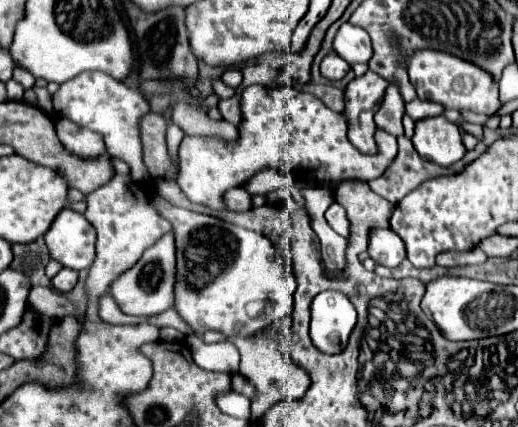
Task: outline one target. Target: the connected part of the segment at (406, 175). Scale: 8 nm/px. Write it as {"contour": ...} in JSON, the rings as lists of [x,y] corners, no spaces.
{"contour":[[[398,136],[398,146],[400,146],[400,152],[398,152],[394,164],[392,164],[392,166],[390,166],[380,178],[368,182],[370,188],[372,188],[372,192],[376,192],[378,196],[384,196],[384,198],[386,198],[388,202],[392,202],[392,204],[398,204],[408,192],[412,192],[414,188],[418,188],[418,184],[422,184],[422,182],[428,180],[428,178],[436,178],[436,176],[442,176],[442,174],[456,174],[456,172],[460,172],[462,166],[466,166],[470,160],[478,158],[478,156],[486,150],[484,142],[478,142],[476,148],[474,148],[474,150],[468,150],[466,156],[464,156],[462,160],[458,160],[456,164],[452,164],[452,166],[448,166],[448,168],[442,168],[442,166],[438,166],[438,164],[434,164],[434,162],[430,162],[430,160],[420,158],[418,152],[414,150],[414,144],[412,144],[410,138],[406,138],[406,136]]]}

